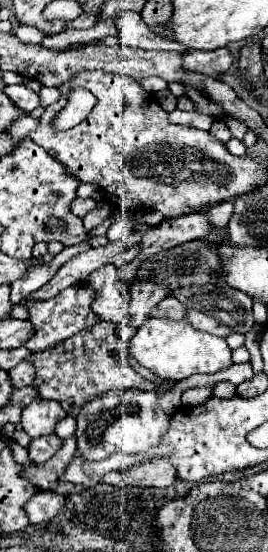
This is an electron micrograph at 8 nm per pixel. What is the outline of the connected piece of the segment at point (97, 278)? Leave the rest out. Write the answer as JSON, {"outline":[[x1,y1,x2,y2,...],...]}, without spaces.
{"outline":[[107,264,100,269,96,269,90,277,88,283,92,289,96,289,98,297,92,305,94,313,104,319,112,321,116,325,128,323,128,301,130,301,130,291,126,285,120,283,118,279,118,267]]}

